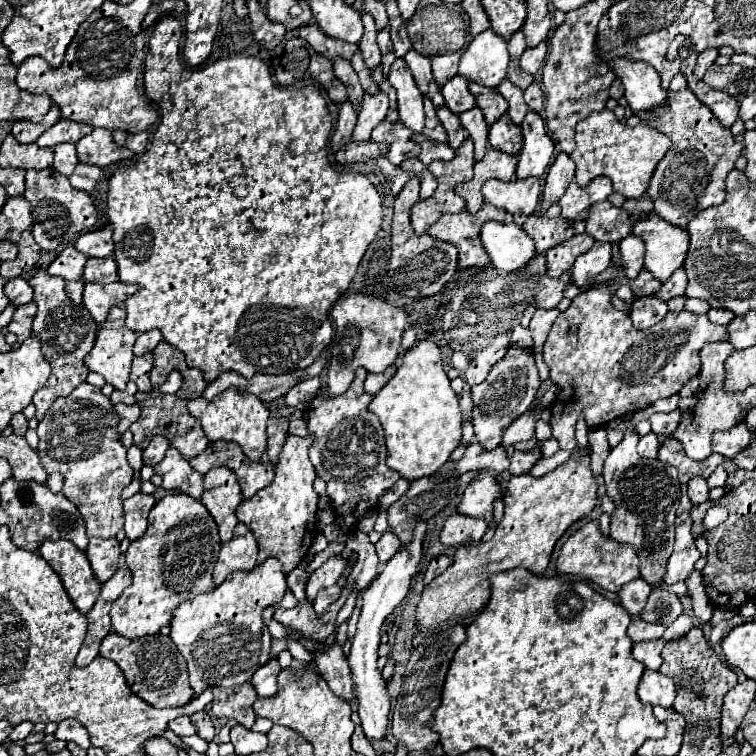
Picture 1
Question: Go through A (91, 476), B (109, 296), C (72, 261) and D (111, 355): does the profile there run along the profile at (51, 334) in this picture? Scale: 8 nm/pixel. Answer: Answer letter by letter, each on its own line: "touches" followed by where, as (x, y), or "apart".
A: touches (59, 397)
B: touches (89, 313)
C: touches (56, 275)
D: touches (91, 348)

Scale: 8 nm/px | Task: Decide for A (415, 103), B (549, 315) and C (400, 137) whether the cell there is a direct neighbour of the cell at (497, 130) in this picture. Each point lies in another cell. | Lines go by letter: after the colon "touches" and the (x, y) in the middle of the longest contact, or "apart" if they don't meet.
A: apart
B: apart
C: apart

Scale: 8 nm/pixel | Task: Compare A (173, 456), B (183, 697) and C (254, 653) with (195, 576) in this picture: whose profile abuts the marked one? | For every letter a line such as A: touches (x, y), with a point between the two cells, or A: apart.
A: touches (189, 495)
B: touches (132, 638)
C: touches (186, 600)

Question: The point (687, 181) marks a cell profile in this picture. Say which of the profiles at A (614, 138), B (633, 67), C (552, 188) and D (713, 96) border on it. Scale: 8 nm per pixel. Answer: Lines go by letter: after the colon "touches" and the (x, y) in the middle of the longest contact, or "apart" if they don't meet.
A: touches (663, 157)
B: touches (662, 107)
C: apart
D: touches (707, 108)

